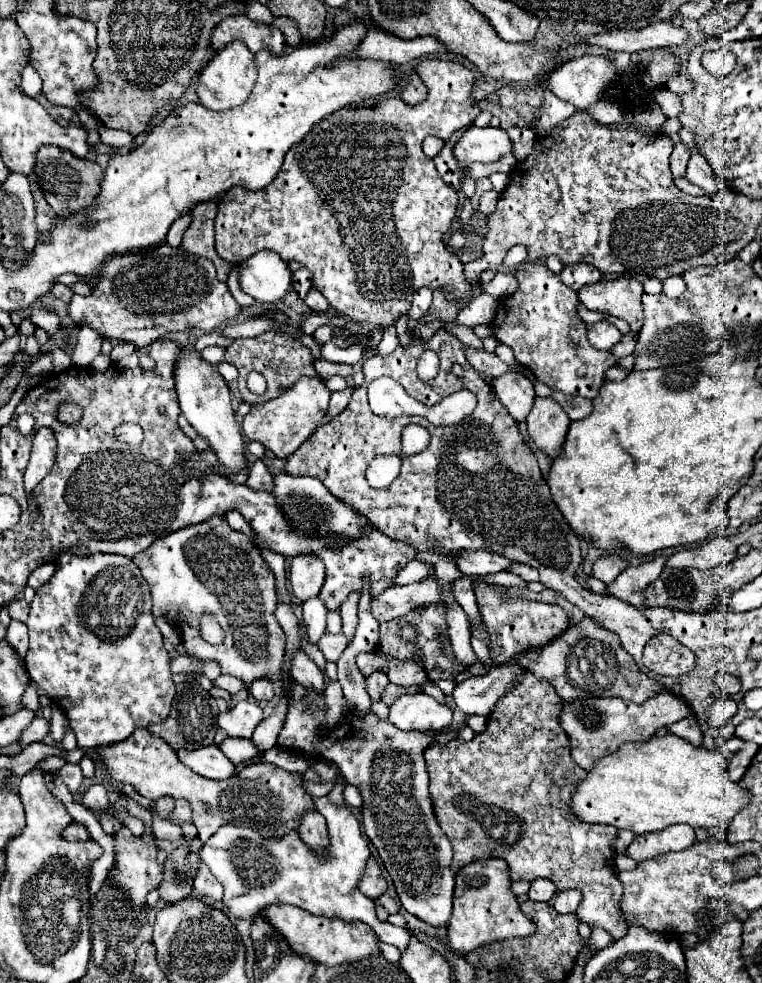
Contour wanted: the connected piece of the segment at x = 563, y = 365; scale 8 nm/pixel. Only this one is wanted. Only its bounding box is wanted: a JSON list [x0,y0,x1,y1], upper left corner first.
[492,262,620,398]

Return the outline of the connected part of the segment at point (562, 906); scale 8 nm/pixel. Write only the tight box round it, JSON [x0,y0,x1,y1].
[552,890,582,914]

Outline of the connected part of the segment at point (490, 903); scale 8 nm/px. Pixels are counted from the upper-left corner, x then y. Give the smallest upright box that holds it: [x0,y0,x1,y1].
[448,858,536,954]

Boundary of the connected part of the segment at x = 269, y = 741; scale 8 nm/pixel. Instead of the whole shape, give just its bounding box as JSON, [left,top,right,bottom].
[252,694,286,750]

